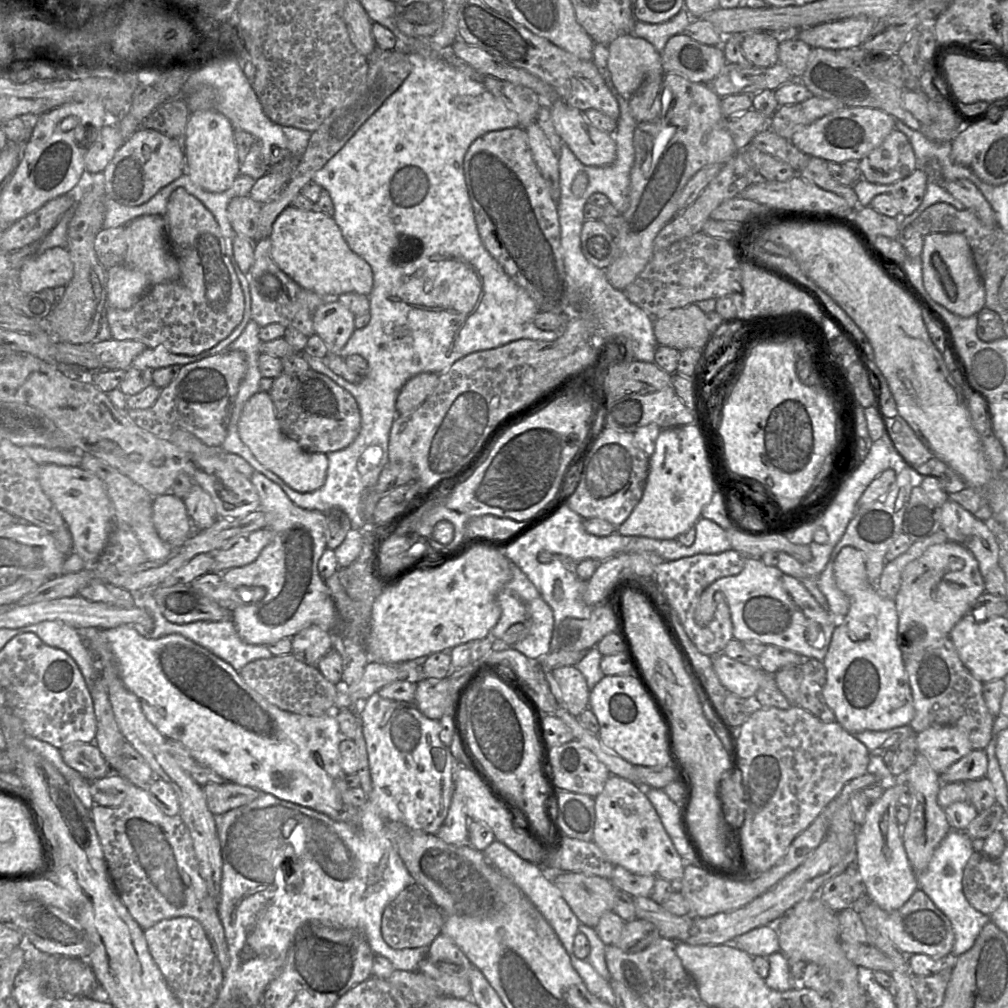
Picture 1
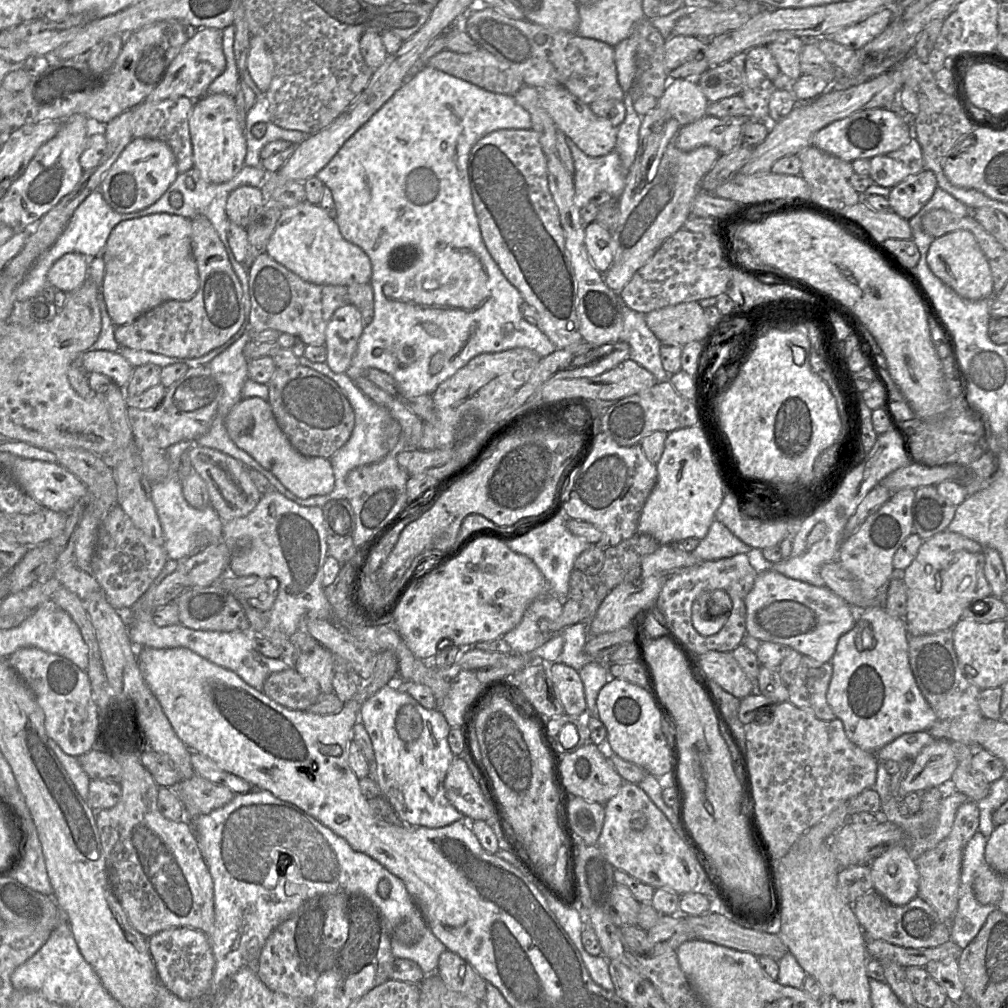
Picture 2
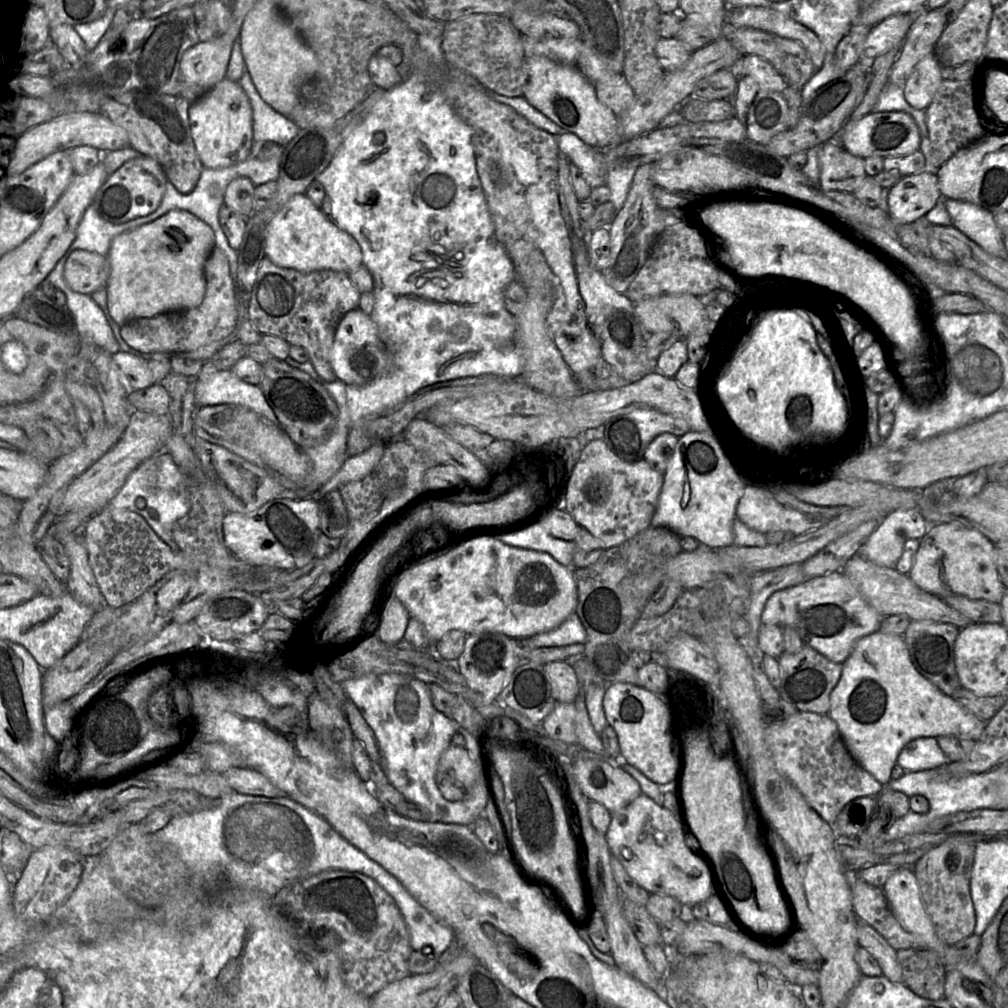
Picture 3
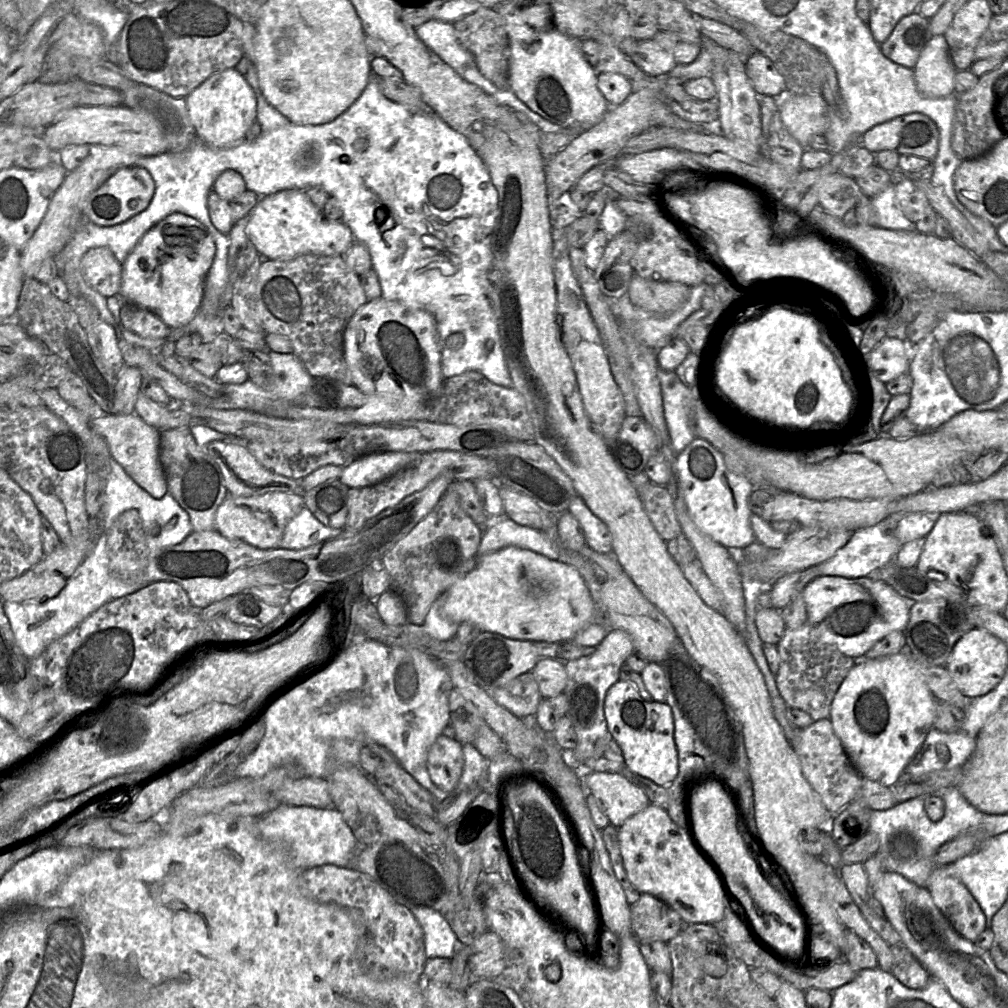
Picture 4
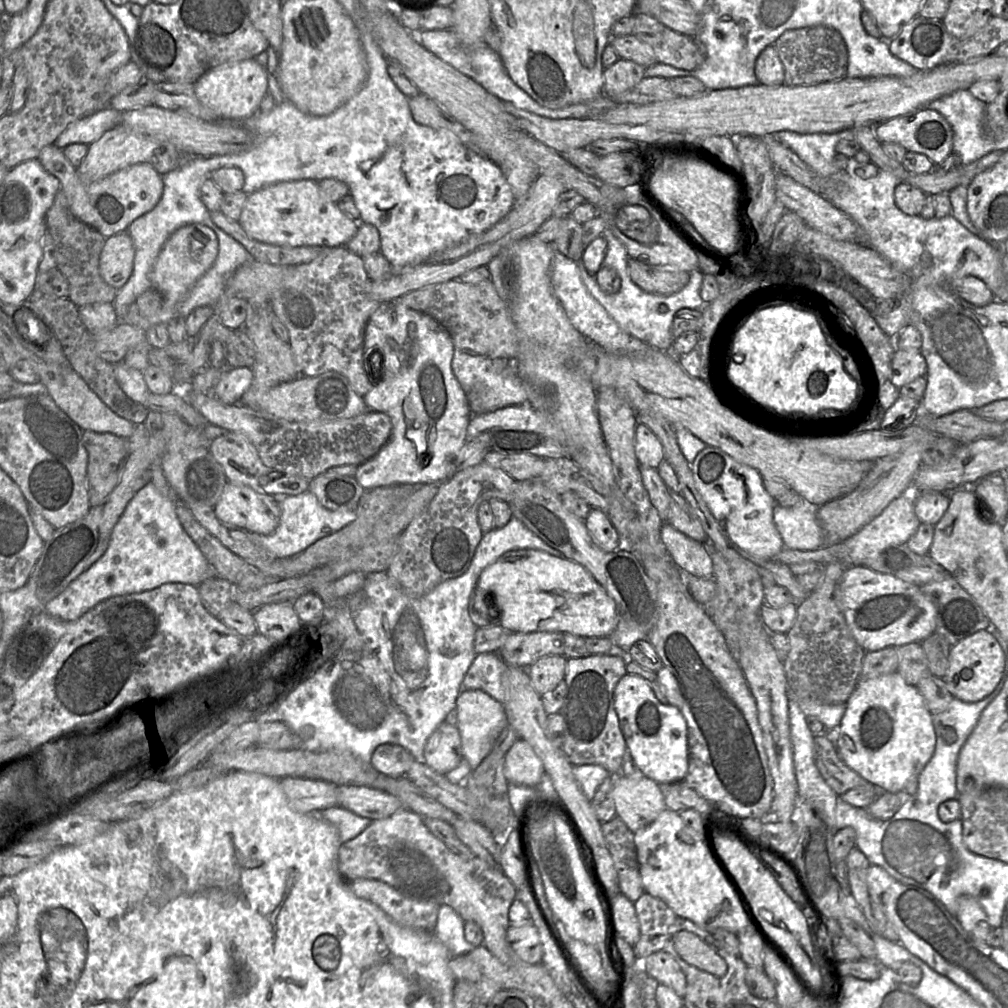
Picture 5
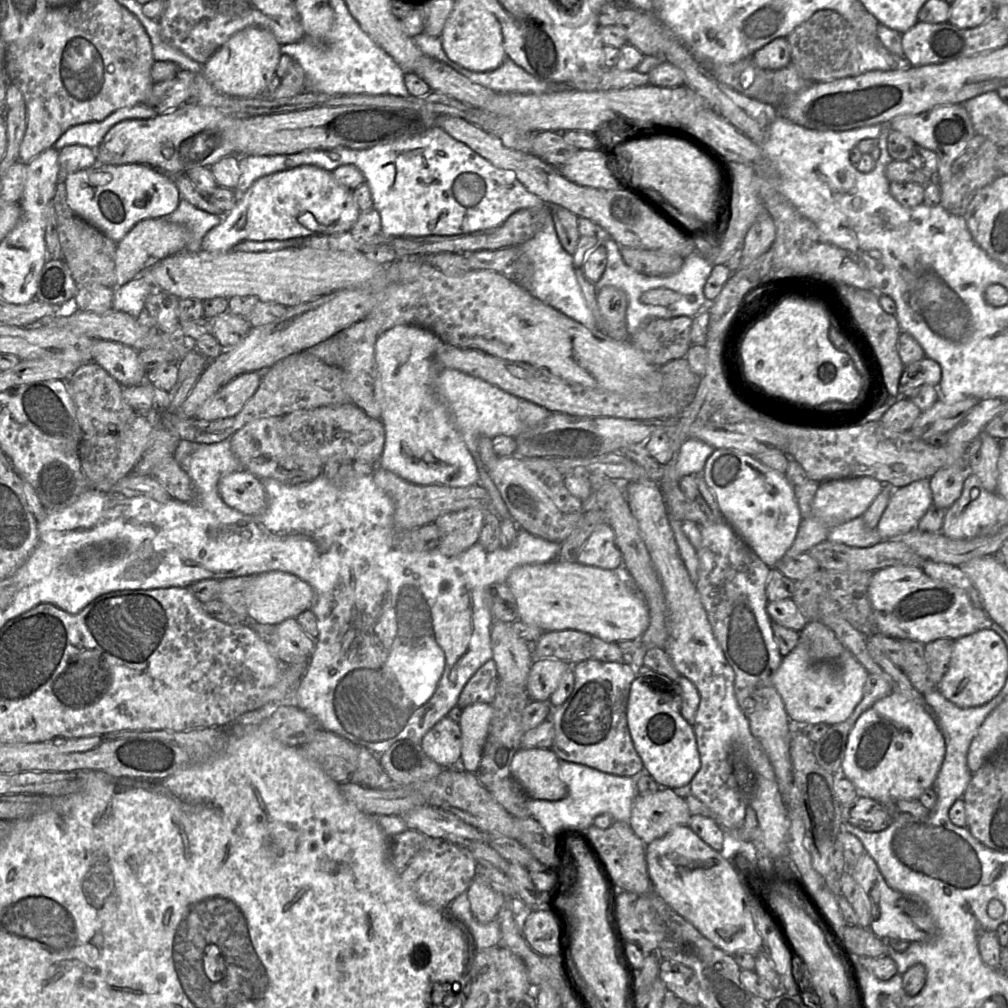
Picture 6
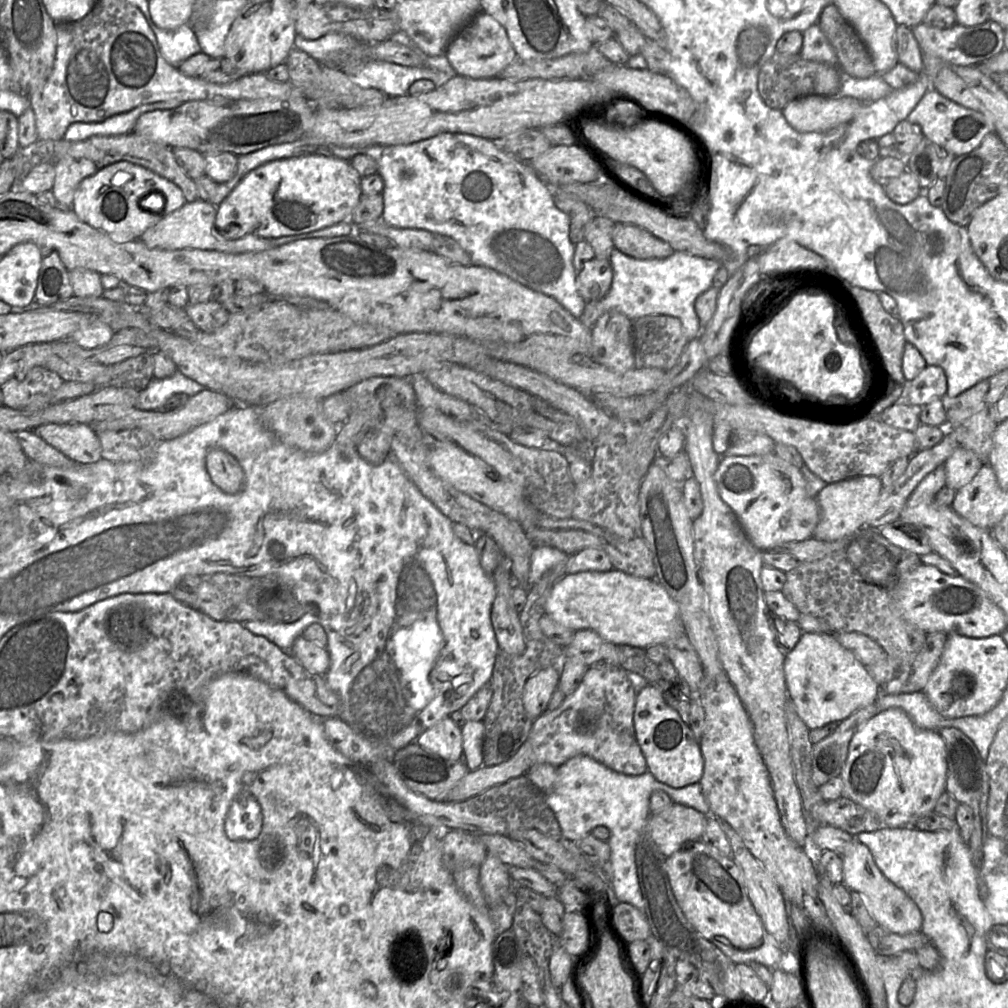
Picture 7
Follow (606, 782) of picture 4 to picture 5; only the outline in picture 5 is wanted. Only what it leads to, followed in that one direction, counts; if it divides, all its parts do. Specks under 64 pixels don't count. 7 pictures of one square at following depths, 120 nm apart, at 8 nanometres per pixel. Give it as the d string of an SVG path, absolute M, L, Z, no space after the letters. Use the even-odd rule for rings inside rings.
M612 775L612 797L619 817L635 833L666 809L659 784L643 777Z

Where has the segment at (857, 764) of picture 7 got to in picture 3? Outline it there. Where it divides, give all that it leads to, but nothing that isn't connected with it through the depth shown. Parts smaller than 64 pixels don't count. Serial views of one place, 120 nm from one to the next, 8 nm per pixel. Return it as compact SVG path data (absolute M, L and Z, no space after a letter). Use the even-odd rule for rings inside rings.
M875 631L860 638L842 663L841 677L830 694L829 714L838 726L853 758L883 786L892 780L891 772L899 753L910 741L921 737L954 736L978 741L987 722L922 676L912 663L904 636Z

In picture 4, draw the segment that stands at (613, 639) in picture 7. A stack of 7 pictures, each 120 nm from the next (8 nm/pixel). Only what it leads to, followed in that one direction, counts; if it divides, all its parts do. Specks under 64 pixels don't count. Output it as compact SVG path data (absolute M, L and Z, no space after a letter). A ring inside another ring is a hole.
M508 546L498 551L477 555L469 572L454 582L443 596L443 611L451 620L475 624L481 631L499 633L516 640L567 642L592 623L594 601L580 574L571 565L543 554Z

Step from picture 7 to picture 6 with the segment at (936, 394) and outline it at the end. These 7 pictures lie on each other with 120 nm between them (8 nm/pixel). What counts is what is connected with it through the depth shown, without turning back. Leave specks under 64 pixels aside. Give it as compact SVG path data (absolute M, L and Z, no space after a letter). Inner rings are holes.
M928 358L905 365L899 381L898 391L901 397L910 398L913 391L923 385L938 387L942 371L940 365Z

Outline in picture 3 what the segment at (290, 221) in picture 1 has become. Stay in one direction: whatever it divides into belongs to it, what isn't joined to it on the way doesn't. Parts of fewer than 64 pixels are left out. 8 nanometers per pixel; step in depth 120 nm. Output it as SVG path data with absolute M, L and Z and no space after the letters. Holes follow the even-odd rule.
M306 194L292 196L271 219L264 251L274 265L306 273L318 270L350 273L363 265L362 251L356 240L327 219Z

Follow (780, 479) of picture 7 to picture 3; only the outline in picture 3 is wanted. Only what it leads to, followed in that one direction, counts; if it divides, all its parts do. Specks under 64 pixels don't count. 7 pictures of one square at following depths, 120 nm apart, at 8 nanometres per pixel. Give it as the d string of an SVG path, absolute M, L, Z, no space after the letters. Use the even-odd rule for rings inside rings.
M689 431L679 437L665 473L652 527L665 527L680 537L693 537L701 545L720 548L733 545L736 506L746 482L725 456L711 432Z

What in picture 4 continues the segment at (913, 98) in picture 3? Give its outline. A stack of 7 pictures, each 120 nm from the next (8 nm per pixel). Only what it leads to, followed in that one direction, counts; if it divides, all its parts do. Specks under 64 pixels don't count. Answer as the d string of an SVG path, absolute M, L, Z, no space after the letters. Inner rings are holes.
M944 34L930 39L912 70L917 89L923 96L941 98L954 94L957 70L952 64Z

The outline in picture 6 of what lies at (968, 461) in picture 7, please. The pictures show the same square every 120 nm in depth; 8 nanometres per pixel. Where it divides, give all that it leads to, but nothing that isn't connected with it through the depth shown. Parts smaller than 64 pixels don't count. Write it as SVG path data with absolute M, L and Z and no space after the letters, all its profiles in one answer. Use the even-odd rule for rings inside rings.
M955 464L938 470L930 478L932 506L947 510L961 496L970 471L965 465Z

